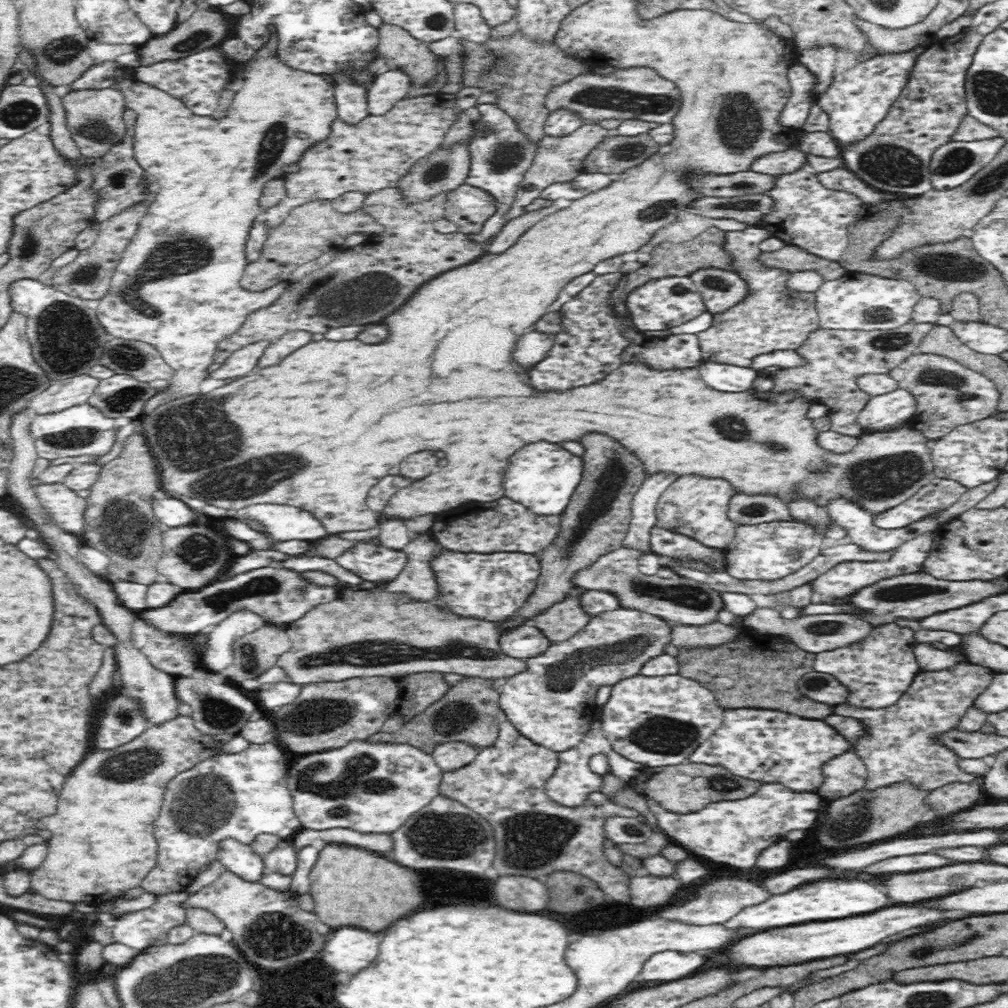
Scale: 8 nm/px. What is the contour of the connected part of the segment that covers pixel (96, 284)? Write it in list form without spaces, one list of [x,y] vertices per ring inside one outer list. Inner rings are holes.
[[[138,204],[118,216],[108,218],[106,222],[98,224],[97,239],[87,250],[80,254],[69,264],[60,267],[52,276],[52,284],[62,286],[62,292],[74,292],[82,300],[100,300],[110,292],[111,281],[115,276],[115,270],[120,258],[131,244],[136,234],[139,222],[144,219],[149,204]]]

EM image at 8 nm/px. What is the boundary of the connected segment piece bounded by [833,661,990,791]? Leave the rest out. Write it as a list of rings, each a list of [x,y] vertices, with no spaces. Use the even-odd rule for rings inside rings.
[[[966,661],[946,670],[918,671],[904,694],[890,706],[858,707],[850,703],[834,705],[834,714],[862,719],[869,729],[868,736],[864,736],[852,748],[868,769],[865,788],[875,789],[910,781],[918,783],[922,789],[932,791],[944,784],[968,782],[970,778],[976,778],[957,767],[960,758],[935,742],[935,734],[958,727],[960,719],[989,680],[986,667]]]

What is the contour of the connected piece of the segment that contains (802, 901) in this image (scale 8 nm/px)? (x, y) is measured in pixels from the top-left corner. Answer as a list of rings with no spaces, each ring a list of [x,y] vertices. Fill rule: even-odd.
[[[824,878],[824,880],[804,884],[796,890],[792,890],[792,892],[780,894],[780,896],[770,896],[760,904],[746,906],[736,916],[726,920],[722,926],[728,928],[728,930],[740,930],[740,928],[768,930],[768,928],[790,926],[790,922],[792,924],[804,924],[804,922],[818,922],[818,920],[834,920],[834,918],[868,914],[868,912],[880,910],[884,906],[888,906],[888,898],[884,898],[884,894],[868,882]]]

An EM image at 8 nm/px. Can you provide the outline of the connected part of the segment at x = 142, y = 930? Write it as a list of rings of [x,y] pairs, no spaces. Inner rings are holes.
[[[184,890],[158,895],[158,900],[152,908],[138,910],[138,912],[128,912],[128,914],[124,914],[124,917],[110,920],[110,922],[114,922],[114,926],[112,926],[114,942],[144,952],[148,949],[148,946],[154,946],[156,941],[164,940],[170,928],[187,922],[185,909],[181,906],[181,902],[187,897],[187,893],[188,890]]]

